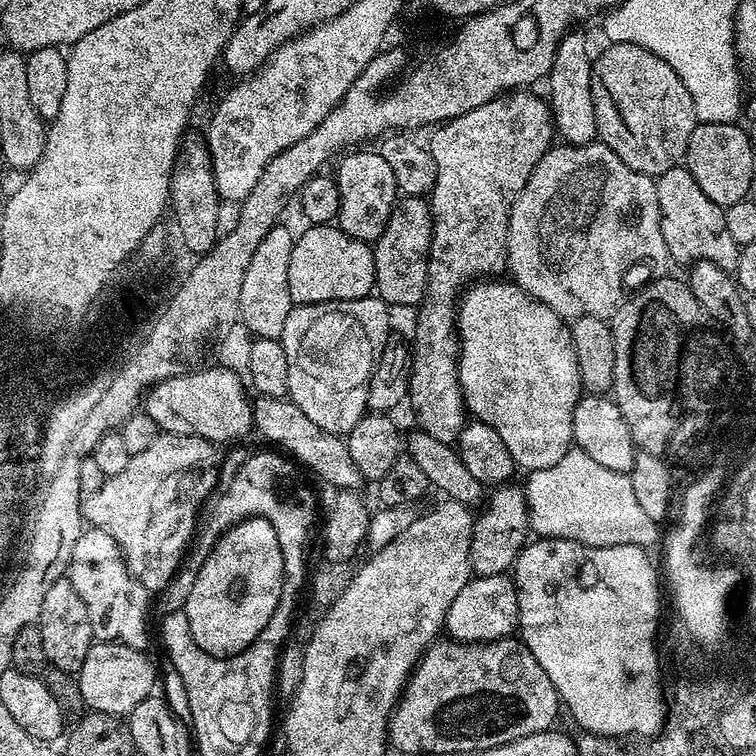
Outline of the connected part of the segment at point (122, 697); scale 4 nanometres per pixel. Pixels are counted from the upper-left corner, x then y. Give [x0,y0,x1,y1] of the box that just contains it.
[78,642,156,718]

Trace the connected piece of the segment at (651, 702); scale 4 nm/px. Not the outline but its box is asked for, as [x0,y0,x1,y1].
[514,538,666,738]

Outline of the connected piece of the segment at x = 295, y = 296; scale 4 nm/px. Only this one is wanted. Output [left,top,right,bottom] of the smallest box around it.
[290,226,375,305]

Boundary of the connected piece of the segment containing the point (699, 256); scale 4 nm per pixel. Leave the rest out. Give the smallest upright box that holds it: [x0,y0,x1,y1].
[655,166,741,269]

